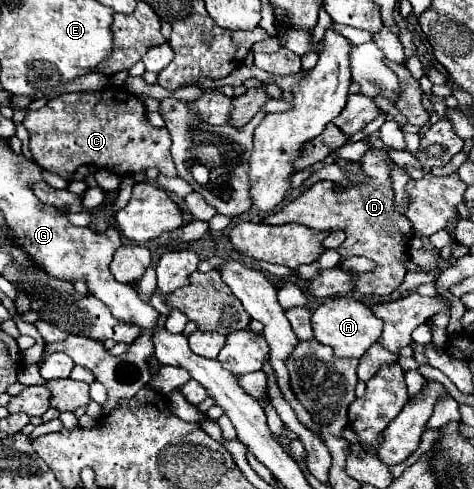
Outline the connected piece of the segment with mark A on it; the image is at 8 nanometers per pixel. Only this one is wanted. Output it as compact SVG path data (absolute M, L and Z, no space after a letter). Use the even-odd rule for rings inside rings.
M333 297L315 309L315 313L311 315L311 327L313 327L315 339L323 345L333 347L333 353L337 357L359 359L379 339L383 321L379 317L375 317L375 313L367 305L363 305L361 301L357 301L353 297Z

